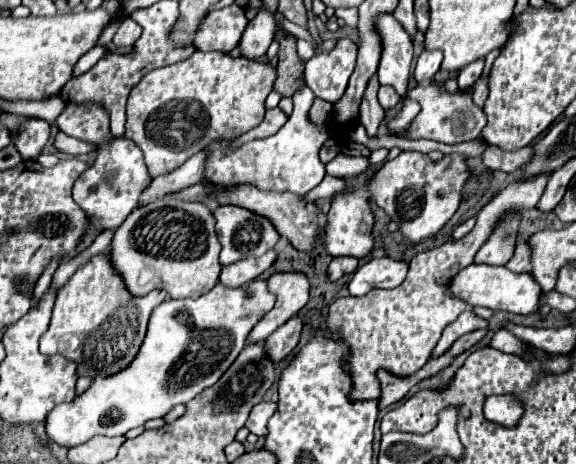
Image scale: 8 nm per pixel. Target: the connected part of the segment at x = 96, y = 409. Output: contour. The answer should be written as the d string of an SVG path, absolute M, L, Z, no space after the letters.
M260 278L240 288L226 288L218 284L214 290L206 292L196 300L164 300L158 308L154 308L148 322L146 338L130 366L126 366L122 372L114 376L94 378L86 392L78 394L72 402L58 404L58 408L54 408L46 418L48 436L56 444L70 448L88 442L92 436L98 434L122 436L132 428L144 426L152 418L164 418L174 406L188 404L194 396L198 396L202 390L214 386L220 380L226 368L230 368L230 364L248 344L248 334L254 328L254 324L262 320L262 314L270 312L270 308L274 308L274 294L268 290L268 284Z

